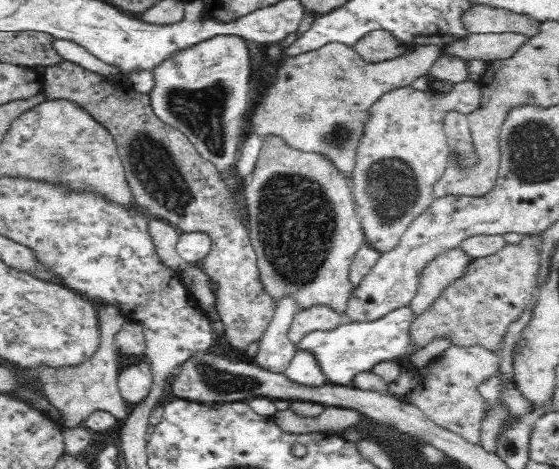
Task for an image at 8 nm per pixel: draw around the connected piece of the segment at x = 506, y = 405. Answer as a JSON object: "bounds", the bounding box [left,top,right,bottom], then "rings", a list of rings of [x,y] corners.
{"bounds":[477,369,535,433],"rings":[[[496,369],[477,386],[479,397],[483,399],[482,421],[487,421],[496,412],[503,414],[505,423],[501,433],[506,433],[517,421],[535,411],[529,400],[516,382],[507,379],[503,372]]]}

